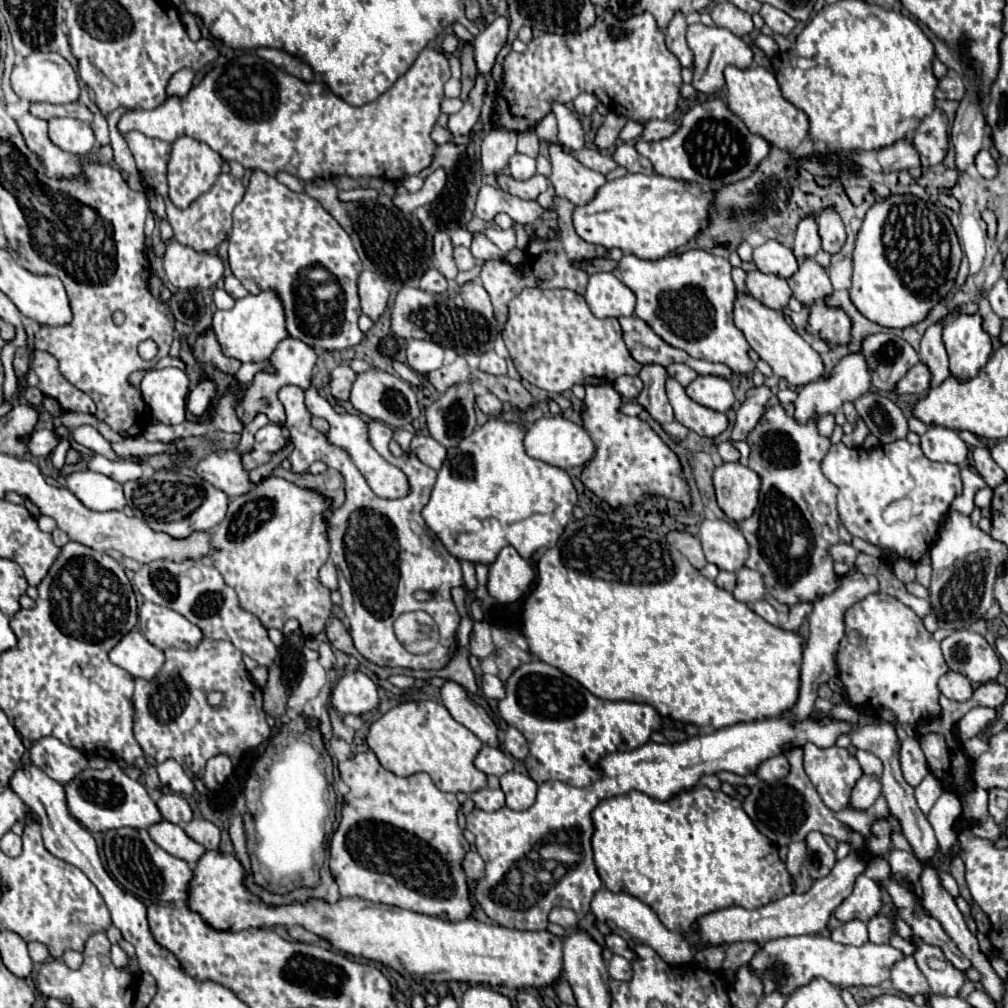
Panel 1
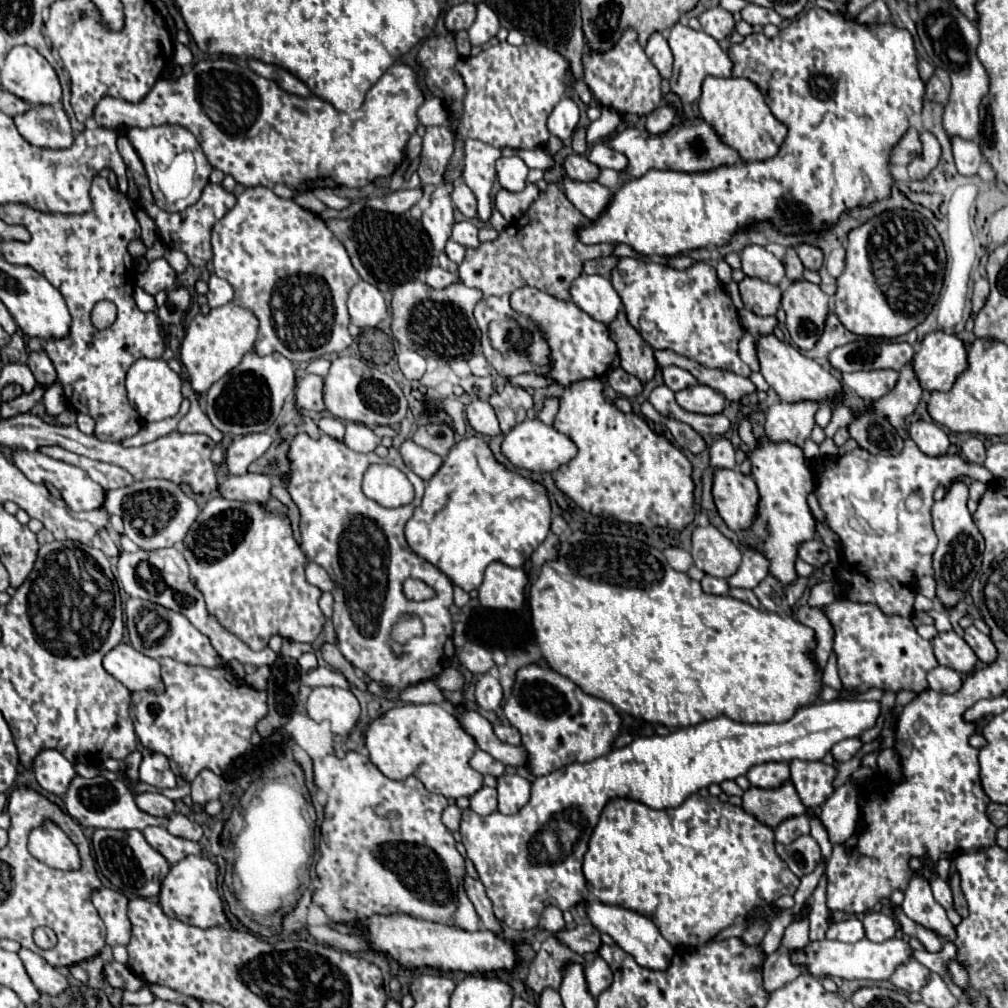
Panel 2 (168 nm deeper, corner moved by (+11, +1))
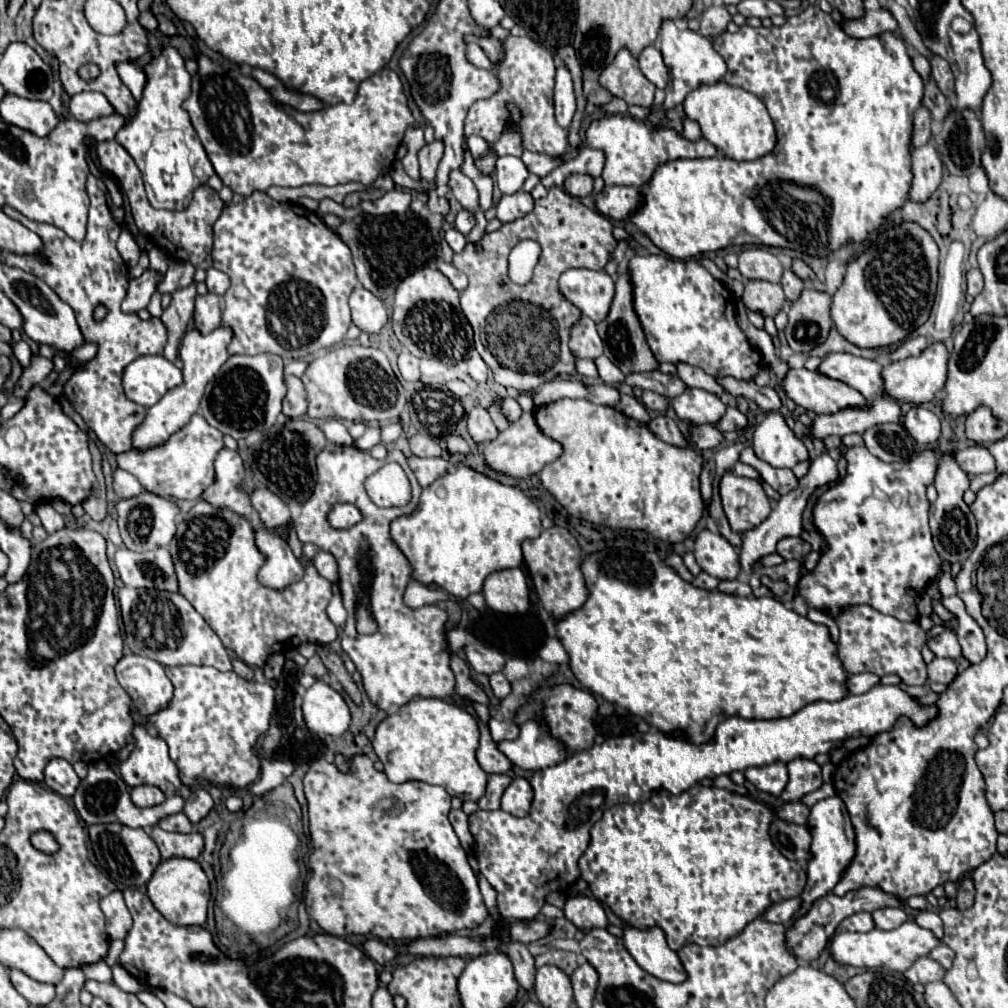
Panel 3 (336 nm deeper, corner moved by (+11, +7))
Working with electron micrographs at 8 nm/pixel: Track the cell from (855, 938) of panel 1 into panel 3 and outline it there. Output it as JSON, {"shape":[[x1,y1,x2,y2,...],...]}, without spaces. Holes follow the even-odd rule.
{"shape":[[858,912,854,916,848,916,846,920,840,922,838,930,846,930,846,932,870,932,874,930,874,920,870,912]]}

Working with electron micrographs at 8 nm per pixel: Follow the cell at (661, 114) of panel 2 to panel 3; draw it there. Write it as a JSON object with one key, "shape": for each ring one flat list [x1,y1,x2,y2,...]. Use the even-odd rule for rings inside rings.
{"shape":[[666,20,660,28,660,50,662,50,662,56,664,56,664,64,670,70,670,86,666,88,666,100,664,100,666,110,682,104,686,94,690,90,694,90,698,84,718,82,726,74,726,62,714,50,712,42,708,38,704,38,702,34,694,32,694,30,688,30,688,28,680,30,674,24,674,20]]}

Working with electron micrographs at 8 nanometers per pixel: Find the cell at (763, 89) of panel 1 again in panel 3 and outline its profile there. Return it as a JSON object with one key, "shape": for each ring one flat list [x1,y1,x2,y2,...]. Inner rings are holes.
{"shape":[[724,80,700,84,684,100,684,112,702,128,702,136,734,160,756,160,770,154,776,146,776,128,764,102,748,90,730,86]]}

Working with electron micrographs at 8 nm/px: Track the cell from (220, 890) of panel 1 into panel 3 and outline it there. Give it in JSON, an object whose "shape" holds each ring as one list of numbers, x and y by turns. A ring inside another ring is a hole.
{"shape":[[170,858,158,864,154,876,148,884,148,896,156,910,178,926,192,926,192,924,206,924,208,918,208,902,210,902,210,882,196,860,190,858]]}

